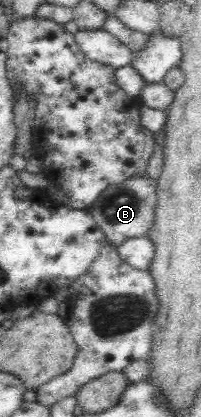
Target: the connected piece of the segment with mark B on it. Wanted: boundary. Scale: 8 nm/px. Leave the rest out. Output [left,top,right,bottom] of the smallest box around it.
[88,172,157,247]

